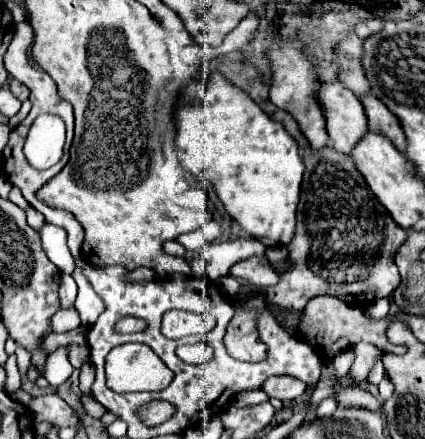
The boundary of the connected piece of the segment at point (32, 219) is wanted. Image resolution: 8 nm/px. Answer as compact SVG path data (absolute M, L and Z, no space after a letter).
M29 206L26 209L26 220L29 226L31 226L36 231L45 224L45 219L41 213L33 209L33 207Z

